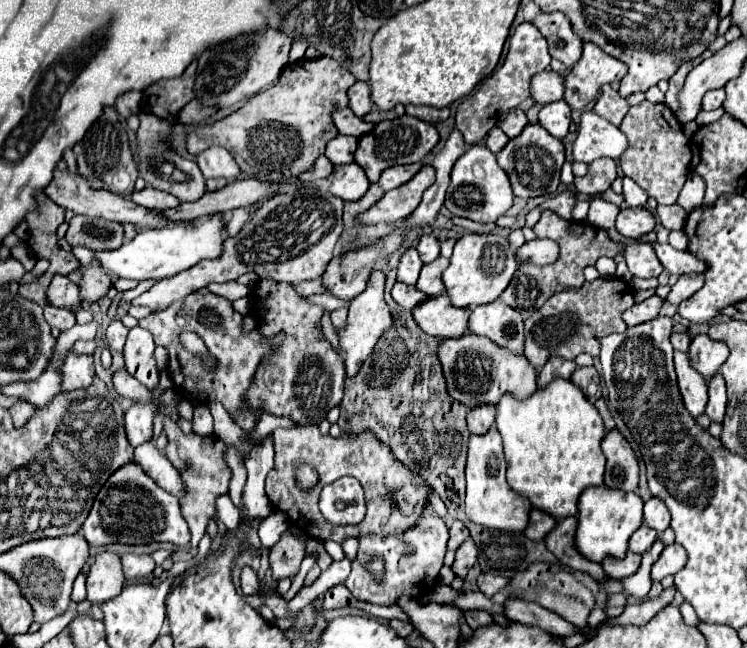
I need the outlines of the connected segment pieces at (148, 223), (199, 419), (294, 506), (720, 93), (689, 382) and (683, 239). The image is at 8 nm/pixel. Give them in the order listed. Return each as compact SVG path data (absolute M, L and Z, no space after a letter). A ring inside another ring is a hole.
M55 169L51 183L49 183L43 191L45 191L45 195L47 195L51 201L55 201L59 207L69 209L69 211L79 213L79 215L103 217L103 219L117 221L117 223L133 223L133 225L137 225L137 227L141 227L141 229L161 229L161 227L169 225L163 215L159 215L159 213L155 213L155 211L149 211L149 209L145 209L145 207L139 207L139 205L135 205L133 201L123 199L121 195L115 195L115 193L105 191L105 189L101 189L101 191L91 189L89 183L87 183L87 179L81 177L79 173Z
M205 405L195 407L195 417L193 417L193 431L197 435L213 435L213 417L205 409Z
M305 425L305 427L291 427L291 429L275 429L275 467L267 475L267 497L275 505L275 509L283 511L291 525L301 529L303 533L321 539L321 541L337 541L343 543L349 537L355 535L367 535L367 533L381 533L381 535L397 535L411 527L411 523L417 521L419 513L425 511L429 487L425 481L409 471L405 465L401 465L389 447L385 447L371 431L365 433L343 433L339 439L333 439L329 435L321 435L319 427ZM301 463L309 463L319 471L319 485L313 487L309 493L303 493L295 485L295 469ZM343 475L355 477L363 491L367 501L367 515L359 525L351 527L337 527L323 519L319 511L319 493L325 485L337 481Z
M725 89L707 91L707 95L703 97L703 111L713 111L713 109L721 107L723 101L725 101Z
M675 351L673 359L675 359L677 383L679 383L679 391L681 391L681 397L683 397L683 405L697 419L705 411L707 383L703 379L703 375L697 375L697 371L693 371L693 367L687 359L687 353Z
M671 231L669 245L675 247L675 249L679 249L679 251L685 251L687 249L687 235L683 231Z

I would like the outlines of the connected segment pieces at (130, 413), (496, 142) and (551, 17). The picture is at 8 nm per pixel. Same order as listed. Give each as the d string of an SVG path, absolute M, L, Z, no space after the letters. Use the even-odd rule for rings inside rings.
M167 371L159 373L159 385L153 389L153 399L149 403L135 403L125 411L125 429L127 439L133 447L147 443L153 437L153 415L161 407L161 393L174 387L171 375Z
M493 127L493 129L489 131L489 135L487 135L485 145L487 145L493 153L499 153L499 151L507 145L507 141L509 141L509 137L507 137L499 127Z
M539 13L531 23L539 27L541 35L547 39L551 57L561 61L567 69L571 69L581 55L581 39L571 31L571 23L563 13Z

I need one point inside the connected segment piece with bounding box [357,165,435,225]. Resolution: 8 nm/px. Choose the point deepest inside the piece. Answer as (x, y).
(398, 203)

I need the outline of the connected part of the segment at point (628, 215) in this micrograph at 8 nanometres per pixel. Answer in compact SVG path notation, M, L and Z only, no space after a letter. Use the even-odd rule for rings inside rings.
M625 207L617 215L615 229L629 239L639 239L641 235L651 233L655 227L655 217L645 207Z

